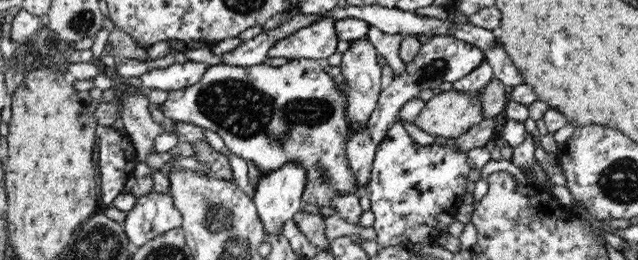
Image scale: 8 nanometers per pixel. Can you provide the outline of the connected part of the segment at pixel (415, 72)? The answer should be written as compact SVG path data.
M434 36L426 41L418 56L406 64L406 70L396 75L386 89L382 89L377 105L367 123L370 135L377 144L384 139L386 131L396 123L402 106L416 99L423 92L430 92L438 88L444 82L454 84L456 81L472 72L478 65L483 63L484 53L474 45L460 41L453 36Z

